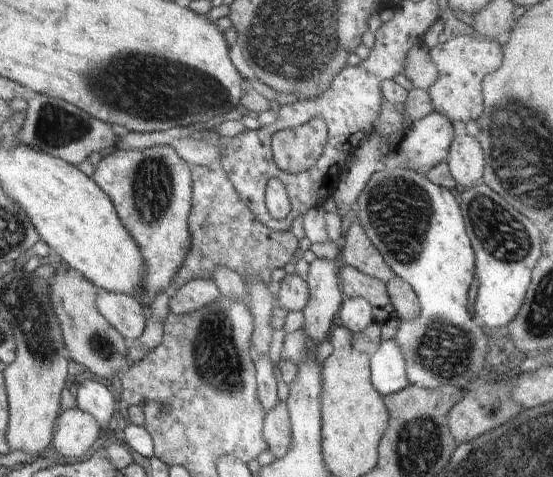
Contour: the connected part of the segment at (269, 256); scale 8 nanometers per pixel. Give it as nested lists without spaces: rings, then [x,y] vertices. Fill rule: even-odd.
[[[221,164],[211,167],[197,165],[191,167],[191,173],[192,208],[188,217],[191,245],[174,281],[170,285],[171,290],[175,291],[190,279],[212,279],[212,271],[217,266],[238,271],[245,283],[247,281],[246,277],[253,272],[256,276],[263,278],[263,281],[267,282],[268,286],[273,287],[275,290],[275,285],[271,281],[271,273],[275,269],[279,269],[279,267],[284,267],[287,262],[293,259],[295,251],[299,249],[299,239],[291,230],[280,232],[263,225],[255,217],[255,214],[240,200],[238,193],[235,191],[231,180],[227,177]]]

